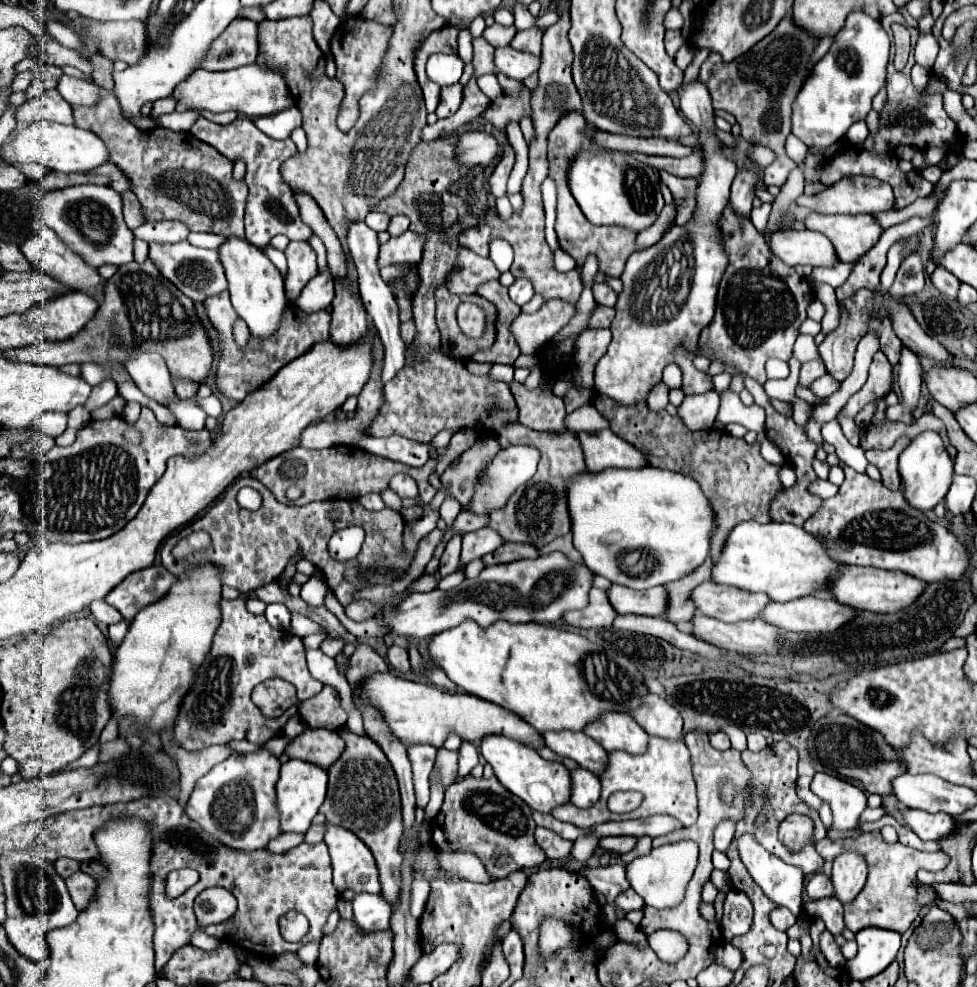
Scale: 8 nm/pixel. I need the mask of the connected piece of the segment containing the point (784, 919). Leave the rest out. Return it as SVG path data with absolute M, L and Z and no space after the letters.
M776 907L772 913L770 913L770 923L780 929L780 931L786 931L788 927L792 927L796 923L796 917L792 915L790 909L786 907Z

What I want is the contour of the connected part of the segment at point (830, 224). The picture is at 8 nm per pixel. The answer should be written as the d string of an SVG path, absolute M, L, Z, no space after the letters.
M810 213L804 221L806 229L814 229L824 233L832 245L834 251L838 255L840 261L856 261L860 259L870 247L874 247L882 235L882 227L876 223L876 219L872 215L860 213L860 215L820 215L820 213Z

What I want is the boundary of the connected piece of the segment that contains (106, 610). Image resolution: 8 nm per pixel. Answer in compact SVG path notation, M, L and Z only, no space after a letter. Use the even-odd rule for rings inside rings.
M104 599L92 601L92 603L90 603L90 613L94 615L94 619L96 619L96 621L106 623L106 625L112 625L112 623L122 621L120 611L118 611L118 609L114 609L114 607L110 607Z

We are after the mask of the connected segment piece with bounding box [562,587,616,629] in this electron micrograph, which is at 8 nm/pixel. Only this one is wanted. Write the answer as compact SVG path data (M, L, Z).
M592 587L590 589L590 603L584 609L566 611L564 621L572 627L580 629L592 629L592 627L604 627L608 629L614 621L616 611L610 607L610 601L606 599L606 593L602 589Z

